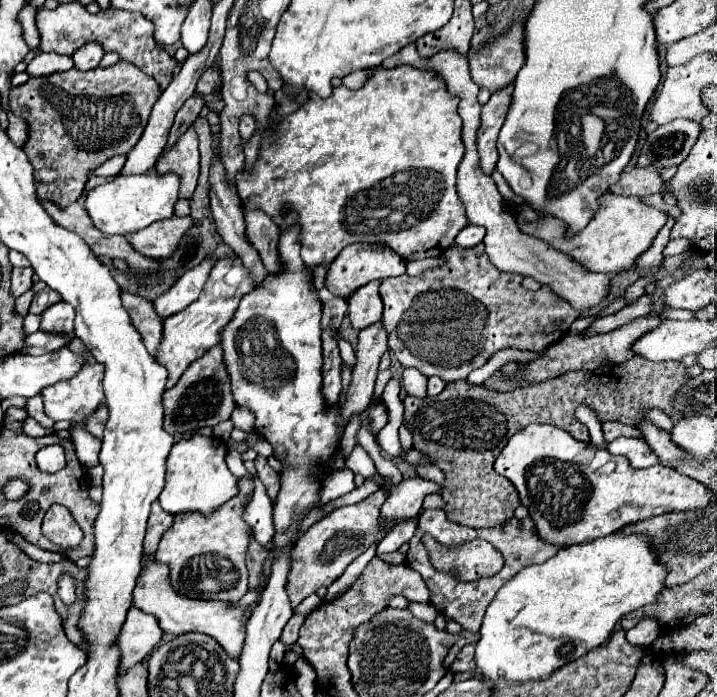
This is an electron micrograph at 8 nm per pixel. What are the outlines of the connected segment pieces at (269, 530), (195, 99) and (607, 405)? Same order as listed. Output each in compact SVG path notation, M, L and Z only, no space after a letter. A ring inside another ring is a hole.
M255 476L255 494L243 512L243 520L251 526L255 538L265 546L273 538L273 520L271 520L271 500L265 492L265 486Z
M197 94L191 96L191 98L181 106L181 110L179 110L177 116L175 116L173 128L171 128L171 132L169 132L169 142L167 142L167 146L165 146L165 152L167 152L167 150L179 140L179 136L195 122L195 118L199 116L201 108L203 108L203 100L201 100Z
M633 356L629 362L607 365L593 371L567 372L559 378L505 394L457 380L447 384L445 390L433 398L427 396L419 400L407 396L407 400L403 400L405 426L413 432L413 448L429 456L431 464L441 468L445 474L445 484L441 486L439 494L445 502L443 510L447 518L463 526L491 528L507 522L513 516L513 510L521 504L515 486L493 470L493 460L515 432L523 430L531 422L539 422L563 428L577 440L587 442L589 430L581 422L577 426L575 418L575 408L581 404L591 406L601 422L615 420L629 426L645 420L645 408L661 408L669 416L681 418L679 412L673 412L671 398L687 380L689 376L685 374L685 366L679 362L649 362L641 356Z

